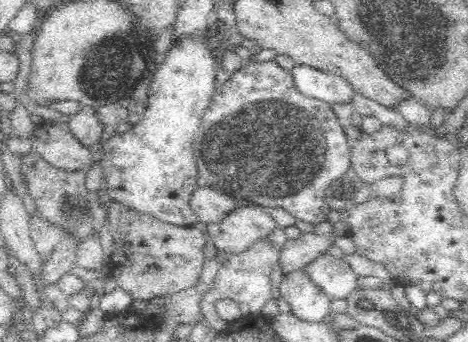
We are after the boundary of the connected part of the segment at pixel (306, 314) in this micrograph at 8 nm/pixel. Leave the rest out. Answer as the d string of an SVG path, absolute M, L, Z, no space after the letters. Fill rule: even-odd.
M304 269L284 274L279 288L281 296L291 306L291 313L300 319L322 322L330 313L332 298Z

